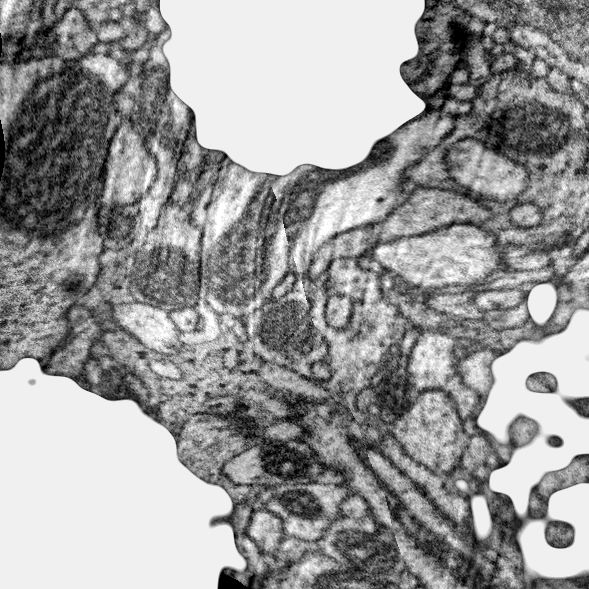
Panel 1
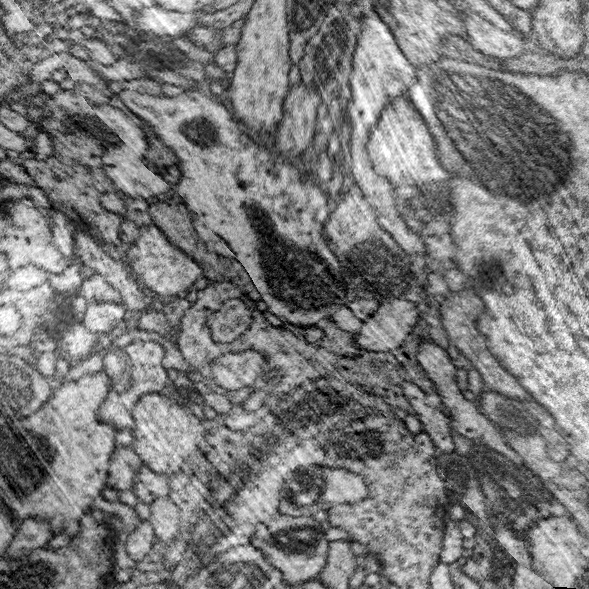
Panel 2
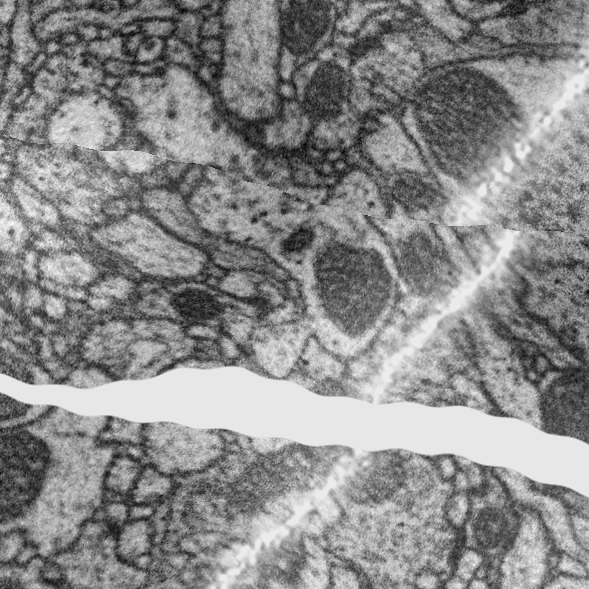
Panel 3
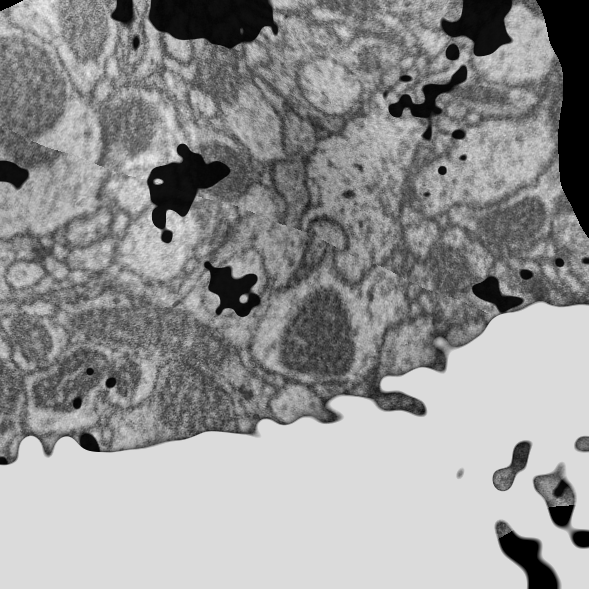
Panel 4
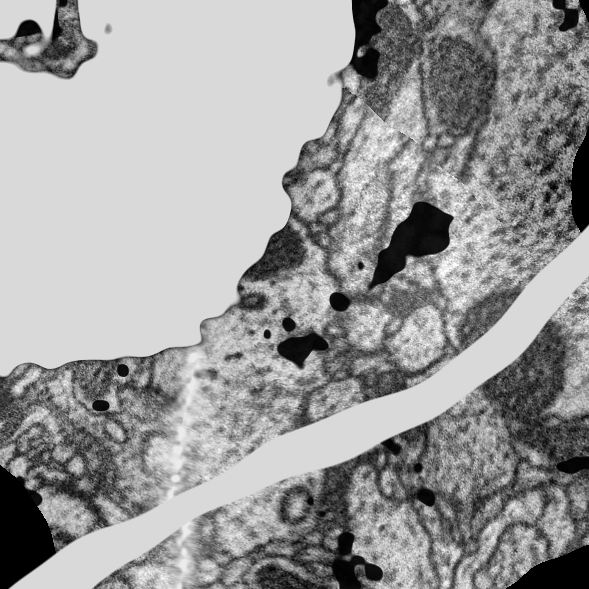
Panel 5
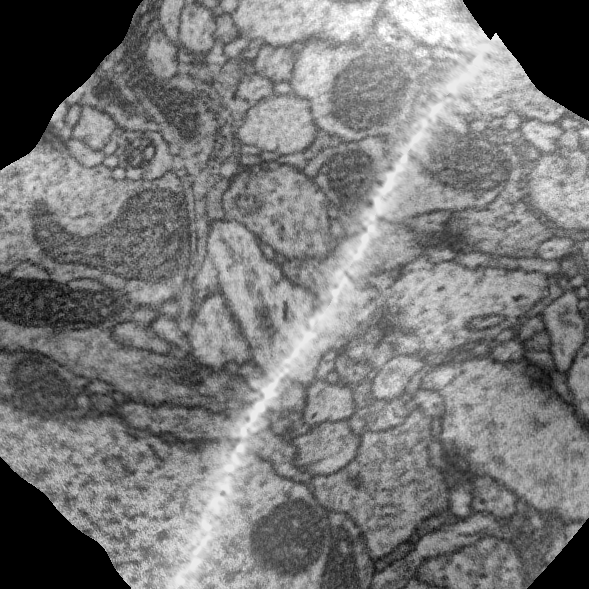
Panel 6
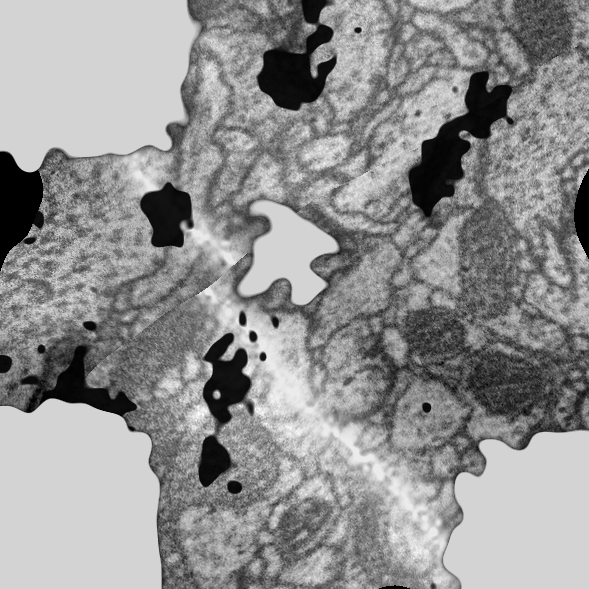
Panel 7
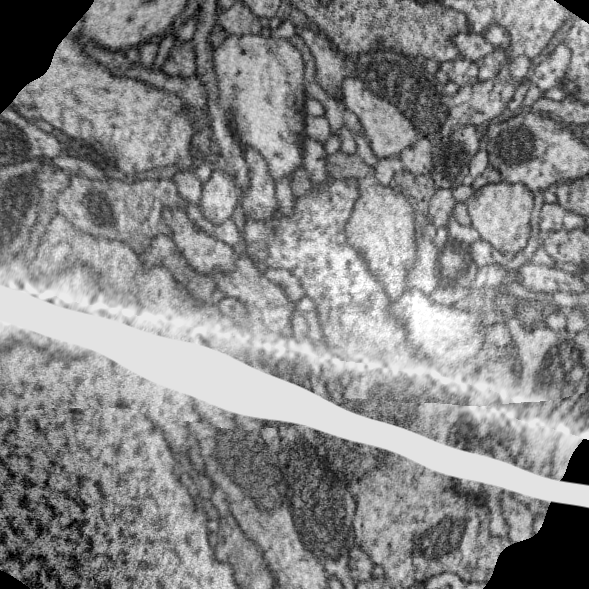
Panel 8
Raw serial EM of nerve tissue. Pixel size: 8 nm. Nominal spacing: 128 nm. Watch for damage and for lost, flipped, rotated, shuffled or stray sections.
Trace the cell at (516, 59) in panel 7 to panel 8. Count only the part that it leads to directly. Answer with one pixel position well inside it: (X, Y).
(262, 5)

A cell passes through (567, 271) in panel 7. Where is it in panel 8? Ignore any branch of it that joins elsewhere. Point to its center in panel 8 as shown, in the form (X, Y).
(472, 47)

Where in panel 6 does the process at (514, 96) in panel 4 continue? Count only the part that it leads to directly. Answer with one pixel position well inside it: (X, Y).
(566, 327)

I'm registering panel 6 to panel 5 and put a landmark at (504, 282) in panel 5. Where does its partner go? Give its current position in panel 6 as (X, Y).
(233, 522)

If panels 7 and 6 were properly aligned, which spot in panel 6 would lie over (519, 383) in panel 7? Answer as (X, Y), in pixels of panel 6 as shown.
(376, 80)

